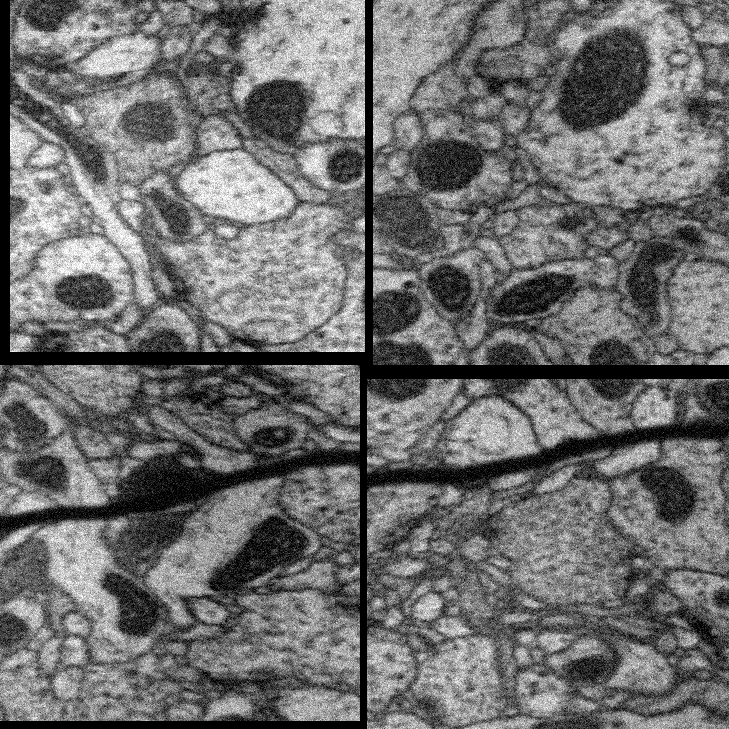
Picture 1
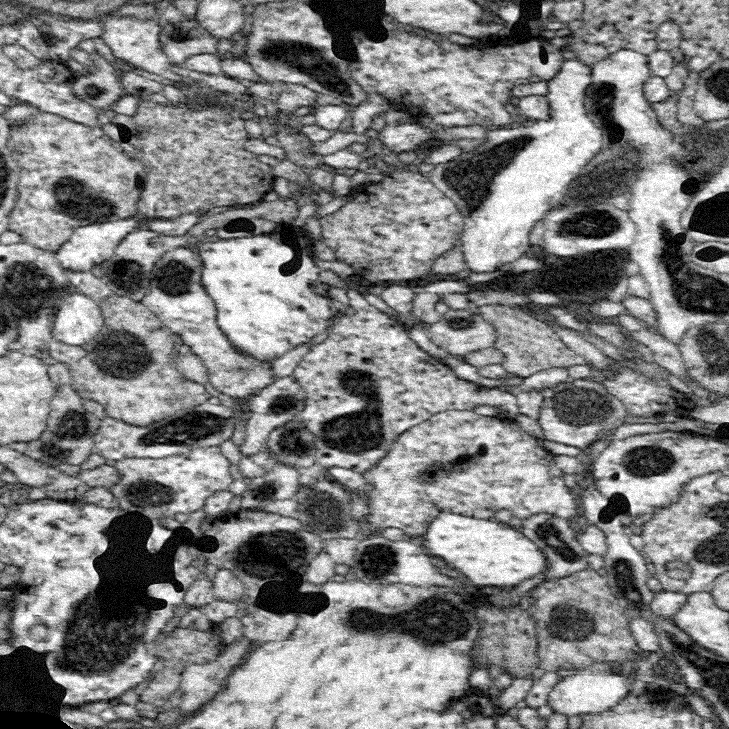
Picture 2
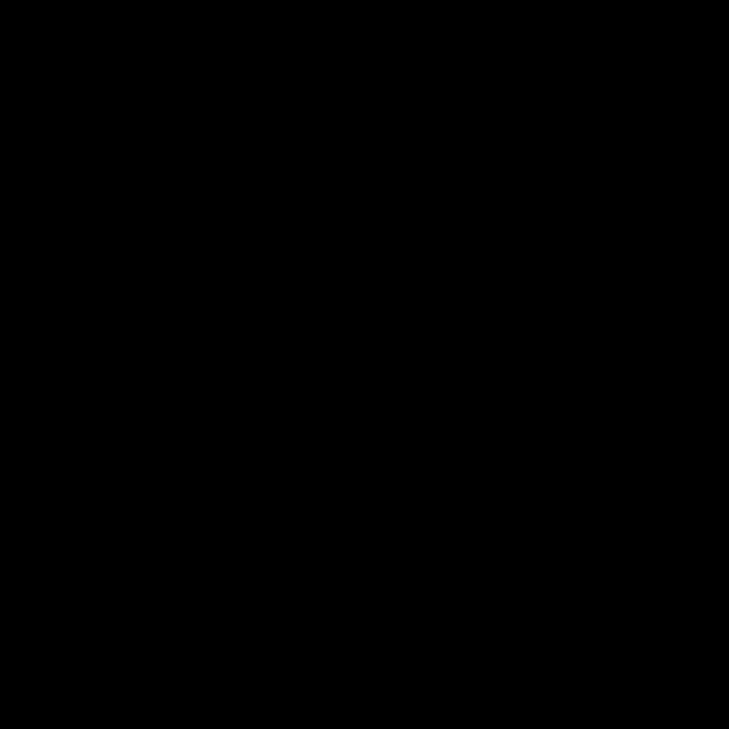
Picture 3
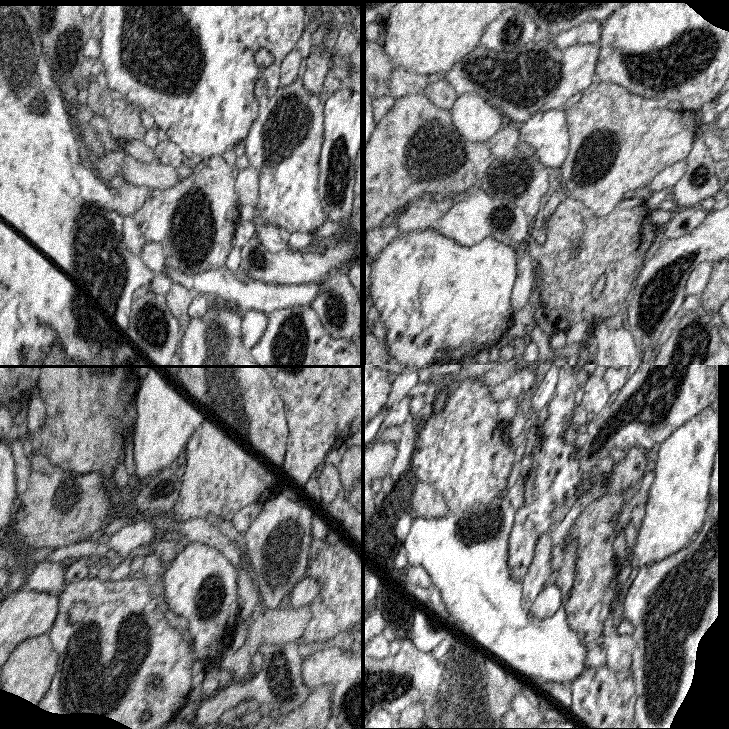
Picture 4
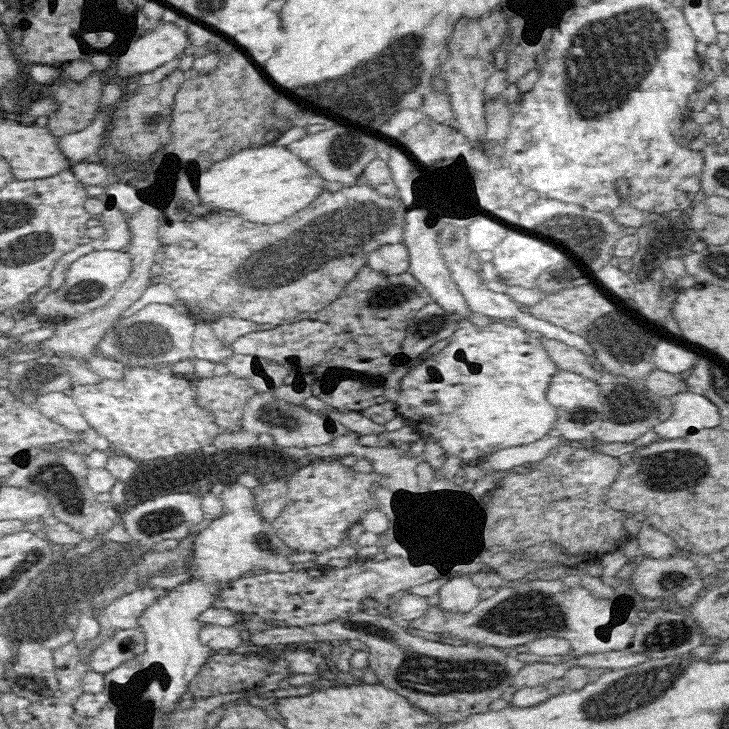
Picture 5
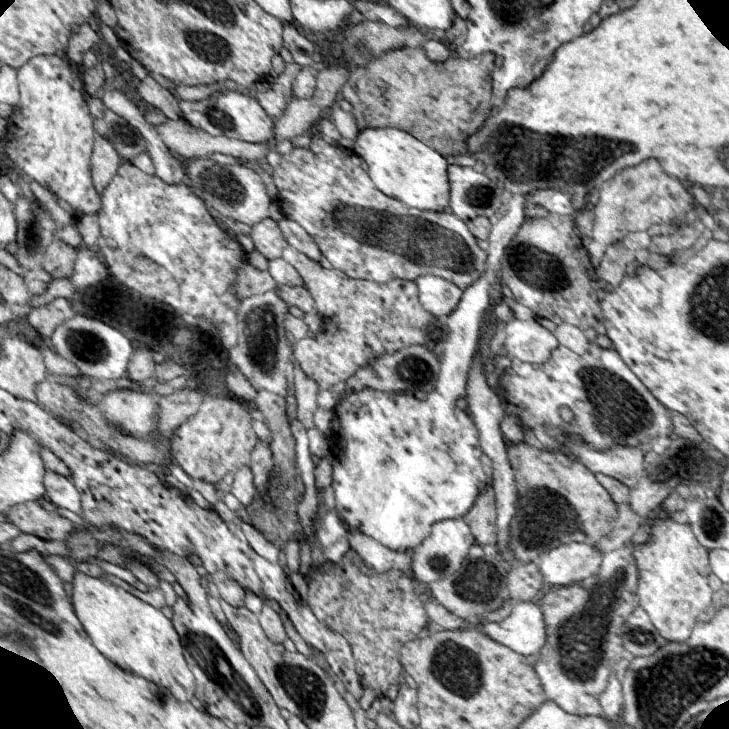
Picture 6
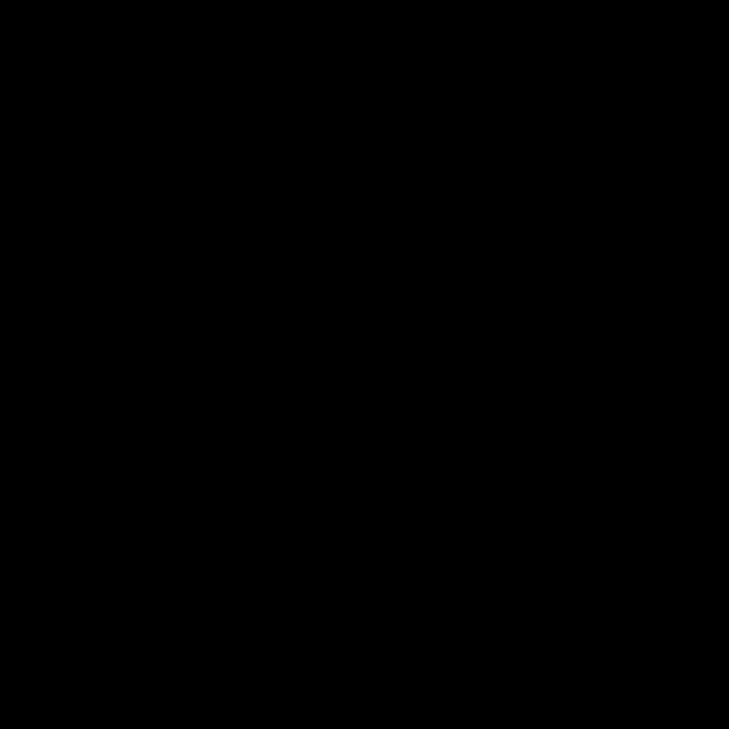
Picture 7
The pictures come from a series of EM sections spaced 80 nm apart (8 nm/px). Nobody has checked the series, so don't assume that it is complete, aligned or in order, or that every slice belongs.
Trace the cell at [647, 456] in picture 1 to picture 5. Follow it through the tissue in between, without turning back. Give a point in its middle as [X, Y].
[695, 413]

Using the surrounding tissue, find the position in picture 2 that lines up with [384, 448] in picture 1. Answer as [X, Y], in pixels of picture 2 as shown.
[374, 318]

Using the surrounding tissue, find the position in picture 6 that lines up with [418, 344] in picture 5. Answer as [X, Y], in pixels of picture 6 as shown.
[402, 376]

